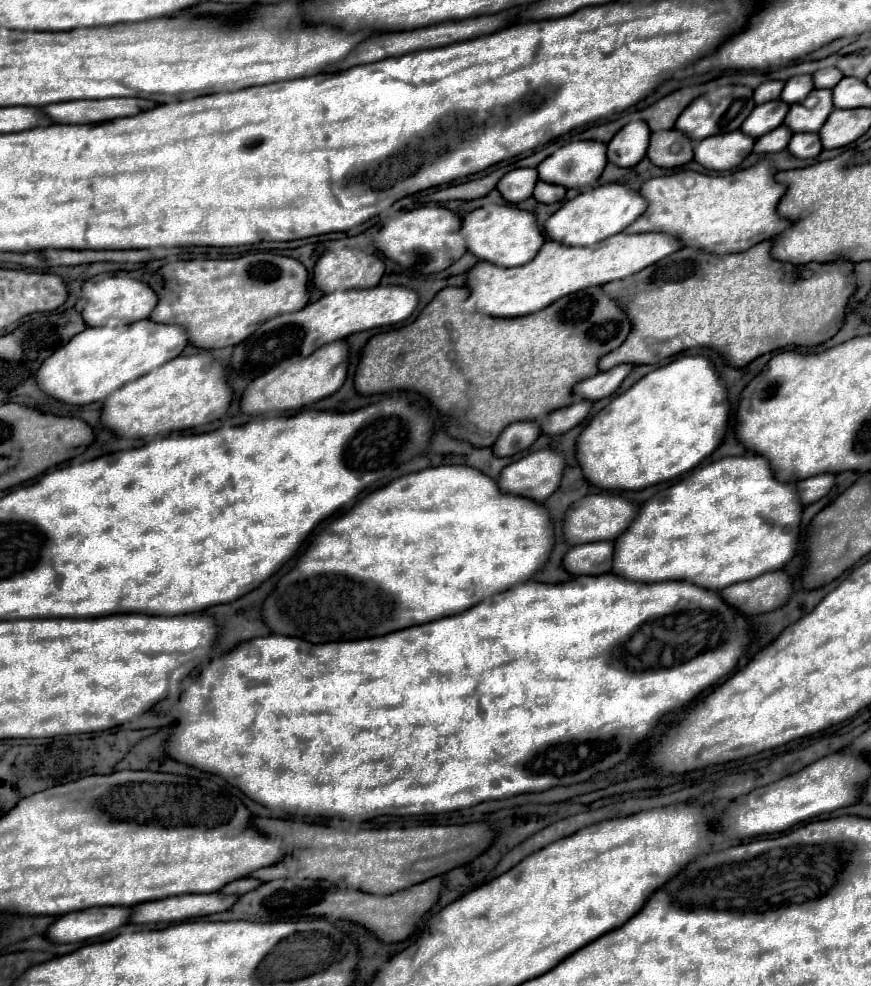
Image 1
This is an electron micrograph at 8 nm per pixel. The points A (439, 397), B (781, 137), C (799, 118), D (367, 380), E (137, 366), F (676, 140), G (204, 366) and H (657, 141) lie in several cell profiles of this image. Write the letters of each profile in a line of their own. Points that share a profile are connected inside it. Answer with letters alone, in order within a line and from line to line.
A D
B
C
E
F H
G

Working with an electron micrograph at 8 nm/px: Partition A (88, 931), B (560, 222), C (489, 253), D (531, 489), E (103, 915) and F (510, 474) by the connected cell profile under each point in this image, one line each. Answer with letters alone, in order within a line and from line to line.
A E
B
C
D F

